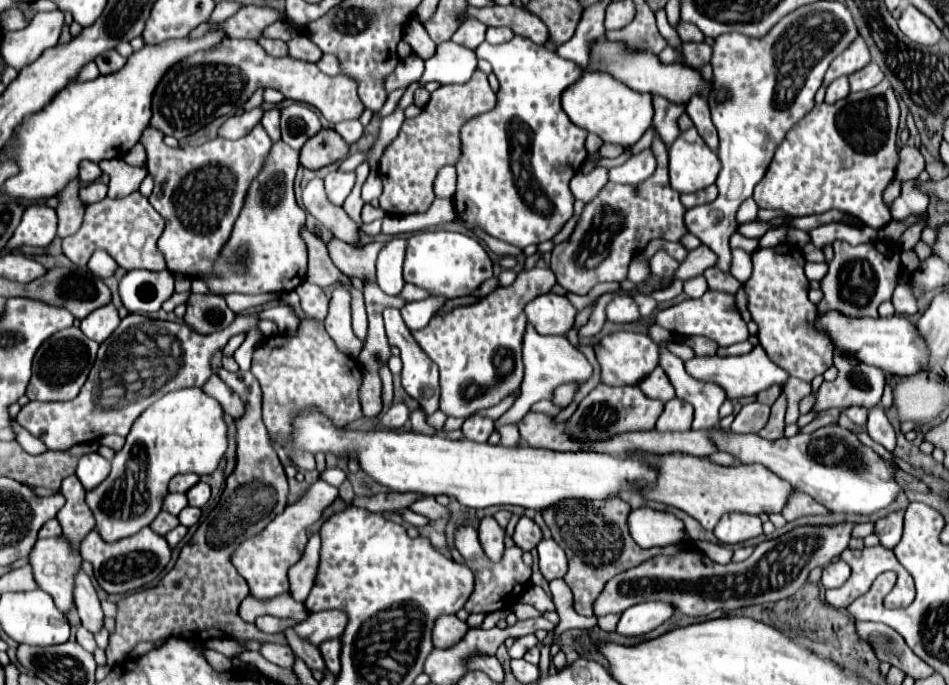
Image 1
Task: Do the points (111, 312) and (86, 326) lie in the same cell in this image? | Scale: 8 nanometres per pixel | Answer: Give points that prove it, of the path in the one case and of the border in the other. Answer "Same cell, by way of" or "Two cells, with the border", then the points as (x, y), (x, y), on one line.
Same cell, by way of (101, 312)

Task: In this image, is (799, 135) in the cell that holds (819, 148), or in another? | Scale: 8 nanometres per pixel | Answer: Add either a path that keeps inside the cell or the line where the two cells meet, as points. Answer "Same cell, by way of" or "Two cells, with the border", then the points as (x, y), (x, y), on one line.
Same cell, by way of (809, 140)

